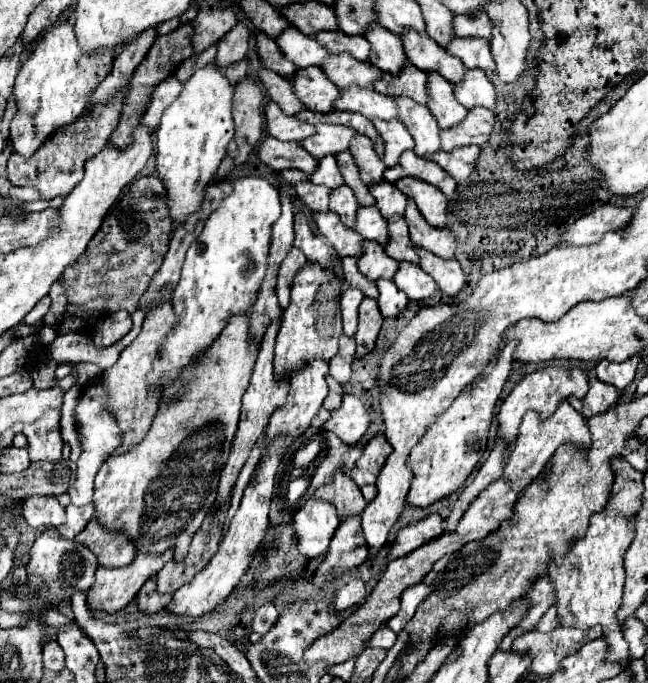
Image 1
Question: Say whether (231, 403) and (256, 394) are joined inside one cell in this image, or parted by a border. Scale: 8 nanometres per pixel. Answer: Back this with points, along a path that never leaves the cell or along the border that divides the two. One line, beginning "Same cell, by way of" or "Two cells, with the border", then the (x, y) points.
Two cells, with the border (219, 482), (221, 472), (227, 463), (231, 446), (238, 430), (242, 397), (249, 387), (251, 374), (259, 355), (260, 341)

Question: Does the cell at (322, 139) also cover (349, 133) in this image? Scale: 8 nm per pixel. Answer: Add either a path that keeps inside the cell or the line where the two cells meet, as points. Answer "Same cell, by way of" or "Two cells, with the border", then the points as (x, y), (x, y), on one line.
Same cell, by way of (337, 143)

